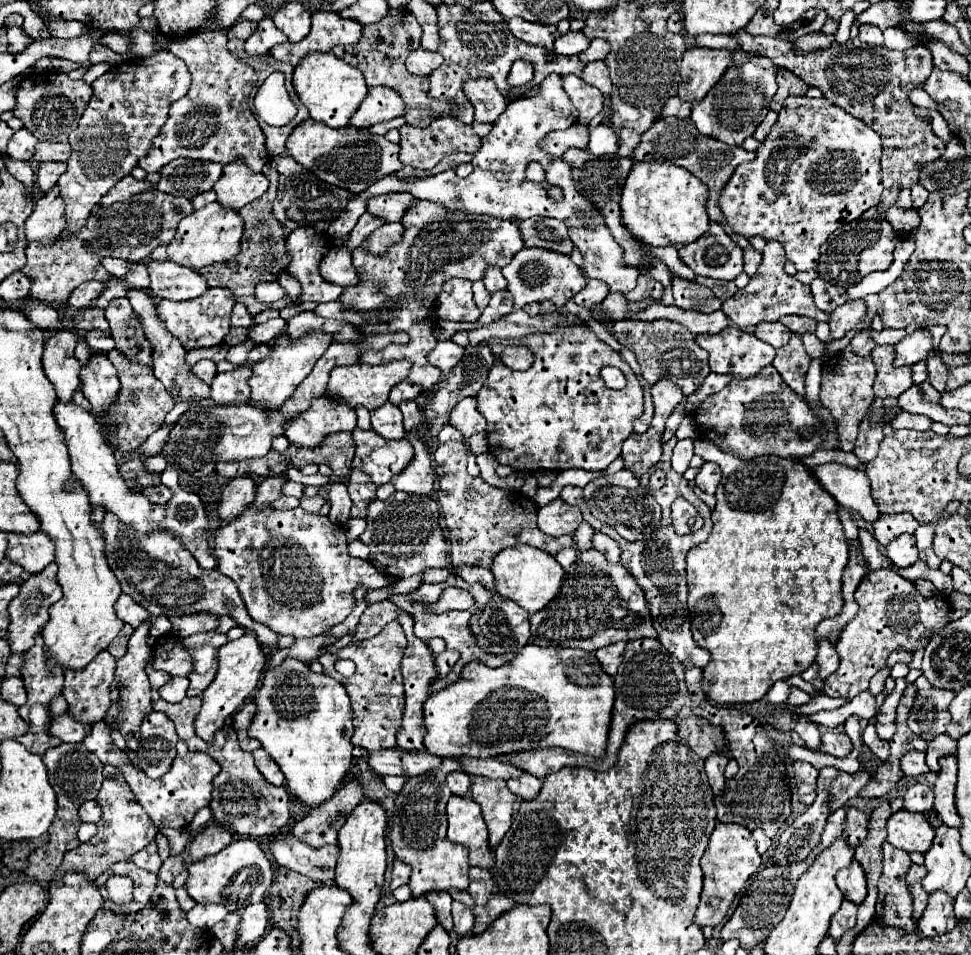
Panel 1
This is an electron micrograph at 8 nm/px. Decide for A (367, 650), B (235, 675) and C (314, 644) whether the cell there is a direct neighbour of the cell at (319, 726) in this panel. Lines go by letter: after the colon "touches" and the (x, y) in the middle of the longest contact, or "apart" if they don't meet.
A: touches (349, 702)
B: touches (260, 681)
C: touches (290, 657)

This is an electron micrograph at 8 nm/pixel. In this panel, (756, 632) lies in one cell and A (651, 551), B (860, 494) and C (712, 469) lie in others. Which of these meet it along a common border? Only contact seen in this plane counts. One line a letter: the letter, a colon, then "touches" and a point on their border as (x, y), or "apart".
A: touches (690, 628)
B: touches (823, 487)
C: touches (720, 481)

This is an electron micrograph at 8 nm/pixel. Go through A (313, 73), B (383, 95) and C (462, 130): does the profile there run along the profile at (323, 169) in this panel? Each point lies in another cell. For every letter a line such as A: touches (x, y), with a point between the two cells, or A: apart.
A: touches (328, 125)
B: touches (356, 127)
C: touches (399, 155)

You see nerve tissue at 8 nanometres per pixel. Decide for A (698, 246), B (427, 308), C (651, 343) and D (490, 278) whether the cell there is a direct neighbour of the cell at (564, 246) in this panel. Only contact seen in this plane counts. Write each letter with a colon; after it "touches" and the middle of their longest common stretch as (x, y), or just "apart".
A: apart
B: touches (521, 233)
C: apart
D: apart

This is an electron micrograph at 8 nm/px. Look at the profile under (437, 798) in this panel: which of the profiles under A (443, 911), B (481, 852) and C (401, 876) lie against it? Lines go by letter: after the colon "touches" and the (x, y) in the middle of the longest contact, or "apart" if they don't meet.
A: touches (434, 890)
B: touches (448, 837)
C: touches (408, 865)

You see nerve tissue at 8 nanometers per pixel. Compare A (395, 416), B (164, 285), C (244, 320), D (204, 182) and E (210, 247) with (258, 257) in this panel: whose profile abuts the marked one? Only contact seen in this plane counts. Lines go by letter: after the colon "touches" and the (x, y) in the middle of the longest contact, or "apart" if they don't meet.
A: apart
B: touches (203, 276)
C: touches (243, 304)
D: apart
E: touches (233, 255)

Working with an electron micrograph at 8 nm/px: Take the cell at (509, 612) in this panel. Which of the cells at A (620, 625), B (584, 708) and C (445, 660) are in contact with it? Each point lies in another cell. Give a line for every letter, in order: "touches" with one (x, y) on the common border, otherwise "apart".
A: touches (529, 628)
B: touches (489, 665)
C: touches (459, 655)

